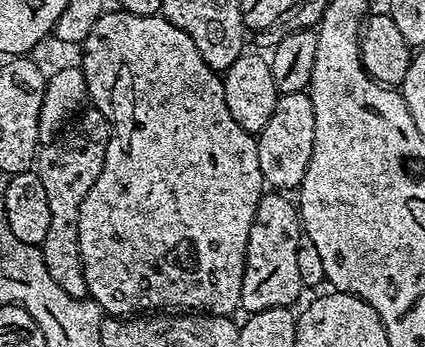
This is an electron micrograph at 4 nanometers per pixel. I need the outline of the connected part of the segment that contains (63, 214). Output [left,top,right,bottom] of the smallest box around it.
[34,106,109,300]

